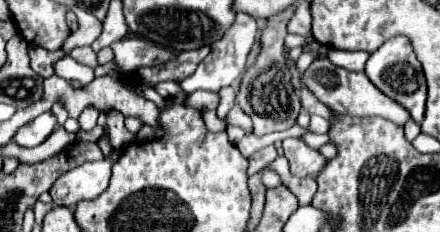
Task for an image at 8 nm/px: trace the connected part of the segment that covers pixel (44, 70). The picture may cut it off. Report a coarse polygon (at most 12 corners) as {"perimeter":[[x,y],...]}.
{"perimeter":[[30,46],[30,66],[42,78],[54,74],[54,64],[66,56],[64,50],[48,52]]}

